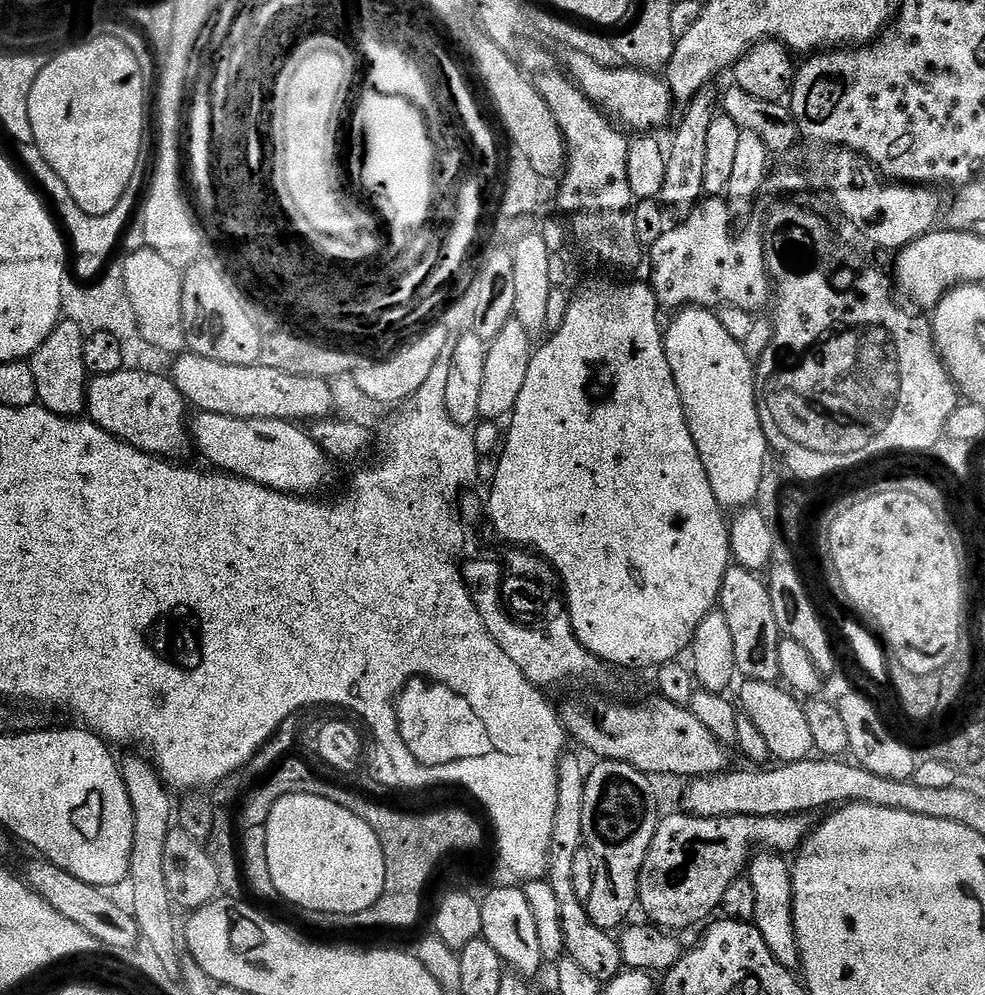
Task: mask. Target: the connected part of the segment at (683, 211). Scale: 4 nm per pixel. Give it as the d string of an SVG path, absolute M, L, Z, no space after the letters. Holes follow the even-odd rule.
M715 87L703 88L687 105L688 113L680 124L680 129L672 136L672 150L667 153L666 176L658 197L665 209L676 208L681 216L687 216L692 209L705 199L706 182L706 137L710 131L710 122L718 115L718 92ZM716 108L716 109L715 109Z

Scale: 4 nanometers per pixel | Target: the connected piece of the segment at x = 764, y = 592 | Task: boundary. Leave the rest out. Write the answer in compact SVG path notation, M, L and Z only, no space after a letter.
M730 566L722 578L718 608L719 611L724 612L727 625L730 626L737 673L744 680L777 683L780 680L778 646L782 635L778 621L774 618L773 603L770 600L767 583L755 571Z

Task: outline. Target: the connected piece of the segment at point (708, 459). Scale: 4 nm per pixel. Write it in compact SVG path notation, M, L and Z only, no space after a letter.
M693 306L677 311L673 316L676 317L673 318L672 325L669 328L667 325L664 332L664 353L666 354L666 362L670 362L670 374L674 374L674 382L678 386L678 394L682 402L682 410L686 414L686 422L690 426L690 434L698 446L698 454L702 458L702 466L706 466L706 478L710 478L710 490L714 490L714 498L720 503L721 508L725 510L731 510L731 508L734 508L733 510L747 509L758 501L759 487L762 486L762 480L766 475L764 467L768 464L768 456L770 457L768 439L762 430L762 422L756 409L754 361L747 357L746 350L741 341L730 338L730 333L722 327L720 317L715 311Z

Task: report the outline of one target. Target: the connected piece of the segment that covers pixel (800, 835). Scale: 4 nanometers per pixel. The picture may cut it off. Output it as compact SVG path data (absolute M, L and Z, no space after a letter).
M679 814L680 816L665 815L660 821L660 825L656 827L654 834L654 842L650 842L650 850L646 854L646 862L642 862L642 870L640 871L640 881L638 882L638 904L649 921L655 927L665 930L680 930L676 928L692 928L695 924L703 925L709 919L708 915L712 911L717 911L722 902L722 894L726 894L726 886L730 886L730 882L741 879L742 873L747 869L748 861L753 855L754 850L767 850L770 852L779 852L781 854L792 854L799 849L800 845L808 839L809 832L812 831L814 824L807 815L799 816L719 816L718 818L698 818L687 814Z

